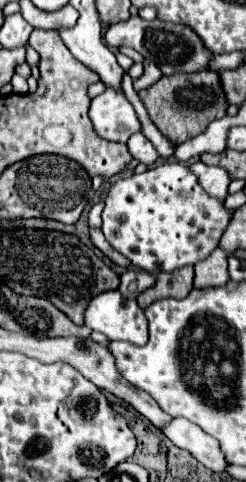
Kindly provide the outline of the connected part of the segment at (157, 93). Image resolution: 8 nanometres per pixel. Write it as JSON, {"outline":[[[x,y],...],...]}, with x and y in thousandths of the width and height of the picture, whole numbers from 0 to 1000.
{"outline":[[[813,147],[813,151],[756,151],[756,156],[691,156],[650,160],[618,180],[561,193],[577,214],[602,226],[618,255],[707,297],[732,301],[813,276],[870,251],[919,239],[927,205],[902,189],[894,156],[878,147]]]}

